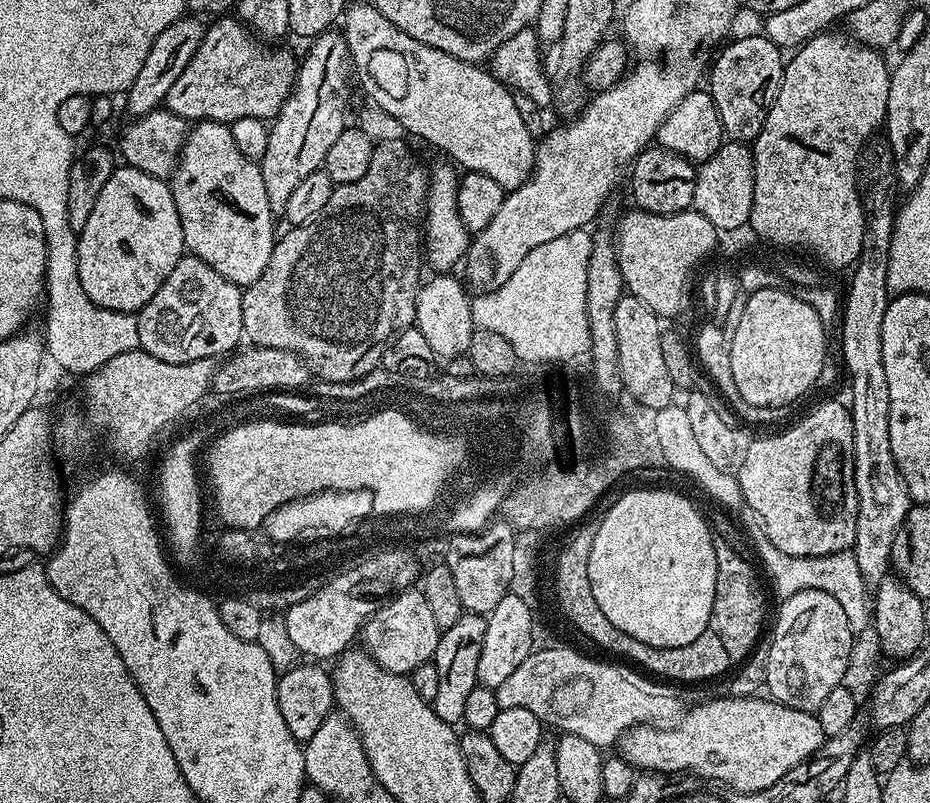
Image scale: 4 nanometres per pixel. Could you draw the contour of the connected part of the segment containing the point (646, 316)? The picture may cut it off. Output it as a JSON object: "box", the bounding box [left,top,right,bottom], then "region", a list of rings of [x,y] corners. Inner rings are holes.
{"box":[614,294,678,412],"region":[[[624,294],[615,307],[614,333],[618,342],[618,370],[627,399],[636,400],[655,412],[670,406],[677,399],[678,389],[670,382],[670,373],[662,358],[661,317],[656,316],[642,298]]]}

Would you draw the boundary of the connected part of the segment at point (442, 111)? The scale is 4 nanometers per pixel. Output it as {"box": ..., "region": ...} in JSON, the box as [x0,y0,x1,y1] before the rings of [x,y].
{"box":[342,2,537,190],"region":[[[367,2],[347,5],[342,16],[342,31],[348,52],[352,55],[355,79],[360,79],[365,94],[390,119],[397,120],[409,132],[409,137],[417,136],[433,144],[461,169],[486,174],[486,178],[494,178],[494,182],[506,190],[522,186],[531,178],[532,169],[536,166],[537,141],[532,140],[532,132],[516,105],[517,97],[487,67],[459,60],[454,58],[454,54],[434,50],[434,46],[426,46],[426,42],[410,38],[410,34],[398,30],[398,26],[378,14],[378,10]]]}

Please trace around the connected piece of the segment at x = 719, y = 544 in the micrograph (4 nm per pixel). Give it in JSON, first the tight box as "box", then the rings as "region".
{"box":[710,534,768,662],"region":[[[716,534],[713,535],[712,541],[716,555],[716,585],[710,628],[718,634],[718,638],[722,638],[722,646],[726,646],[726,654],[730,654],[732,661],[743,662],[762,640],[760,631],[764,628],[764,611],[768,608],[767,602],[764,601],[766,584],[757,565],[752,565],[742,553],[736,552],[735,546],[726,537]]]}

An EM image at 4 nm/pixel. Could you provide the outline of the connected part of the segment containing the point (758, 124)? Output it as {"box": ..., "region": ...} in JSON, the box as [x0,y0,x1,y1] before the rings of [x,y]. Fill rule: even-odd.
{"box":[706,34,786,142],"region":[[[763,34],[744,36],[733,44],[727,44],[719,49],[720,57],[713,64],[711,61],[706,88],[714,98],[725,137],[728,140],[755,142],[764,128],[770,106],[774,106],[774,98],[778,98],[786,56],[779,46]]]}

